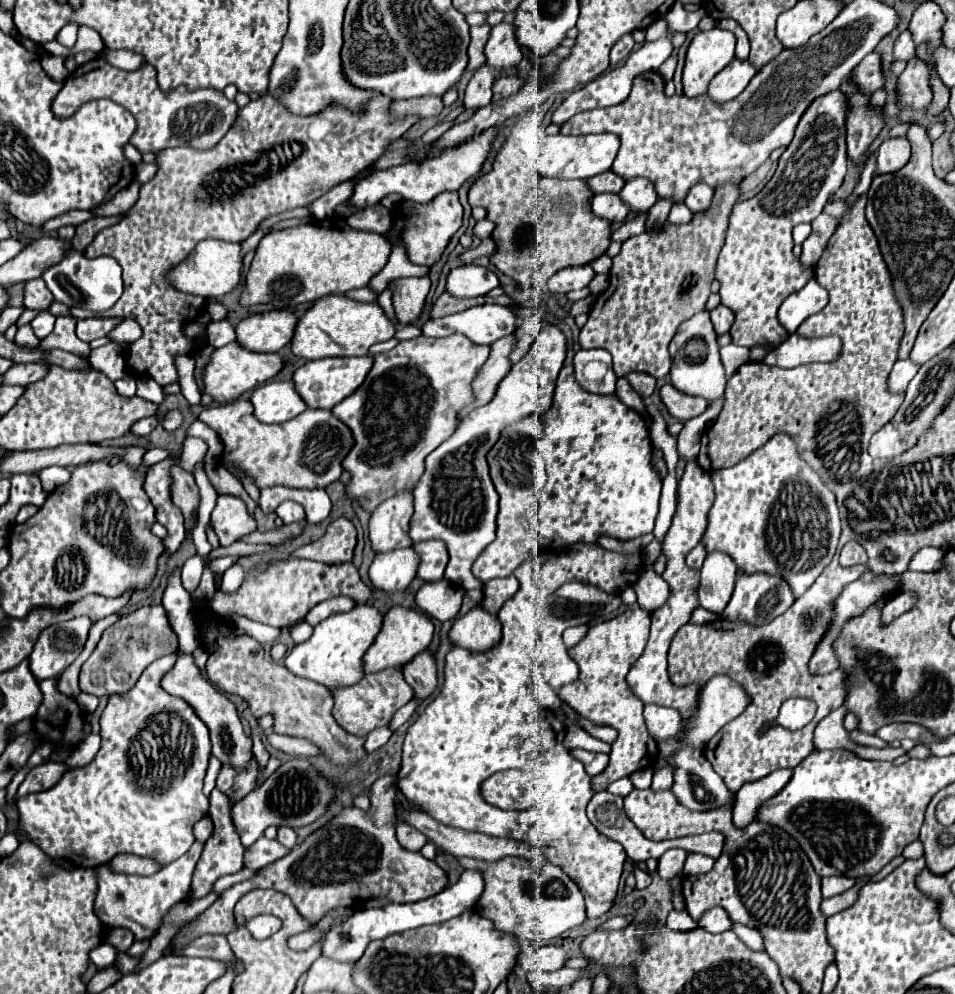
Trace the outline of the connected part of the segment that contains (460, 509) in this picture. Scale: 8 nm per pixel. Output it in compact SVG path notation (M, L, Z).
M545 325L529 353L517 361L507 377L499 383L495 397L487 405L469 411L459 421L455 433L425 459L425 473L413 493L417 505L411 517L409 535L413 543L429 539L443 541L449 553L445 579L463 589L483 587L483 583L471 575L471 565L479 553L495 539L499 495L489 477L485 455L497 443L501 431L507 425L517 423L533 413L543 415L551 407L555 379L563 361L565 337L555 325Z

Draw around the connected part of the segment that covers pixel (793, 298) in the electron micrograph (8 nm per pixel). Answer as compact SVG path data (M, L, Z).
M811 279L803 289L791 293L779 307L779 323L793 333L809 315L819 313L827 305L827 291Z

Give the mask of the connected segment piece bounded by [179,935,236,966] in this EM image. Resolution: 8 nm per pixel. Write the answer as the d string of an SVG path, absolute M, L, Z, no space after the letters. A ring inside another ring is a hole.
M203 935L197 937L187 949L183 949L179 955L189 955L189 957L211 957L217 961L223 961L227 965L235 963L233 951L225 939L225 935Z

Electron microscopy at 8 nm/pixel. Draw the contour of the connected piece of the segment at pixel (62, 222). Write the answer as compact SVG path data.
M71 210L59 215L59 217L55 217L55 219L51 219L49 223L45 223L43 231L49 233L49 231L57 231L59 227L65 227L65 225L81 225L83 221L87 221L91 217L93 217L93 213L89 213L89 211Z

